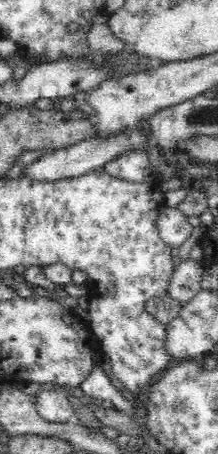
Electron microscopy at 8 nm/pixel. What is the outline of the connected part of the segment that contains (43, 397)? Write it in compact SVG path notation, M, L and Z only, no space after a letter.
M42 390L36 395L35 408L42 419L52 423L66 423L74 420L74 408L68 392Z

